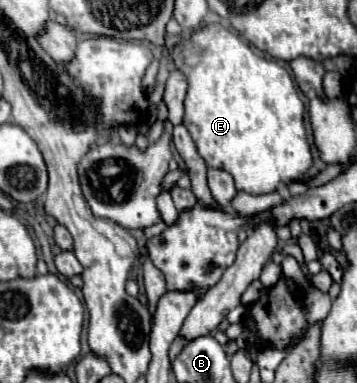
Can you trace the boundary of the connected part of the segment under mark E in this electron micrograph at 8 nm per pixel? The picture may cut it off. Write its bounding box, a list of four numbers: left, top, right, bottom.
[170,22,312,194]

